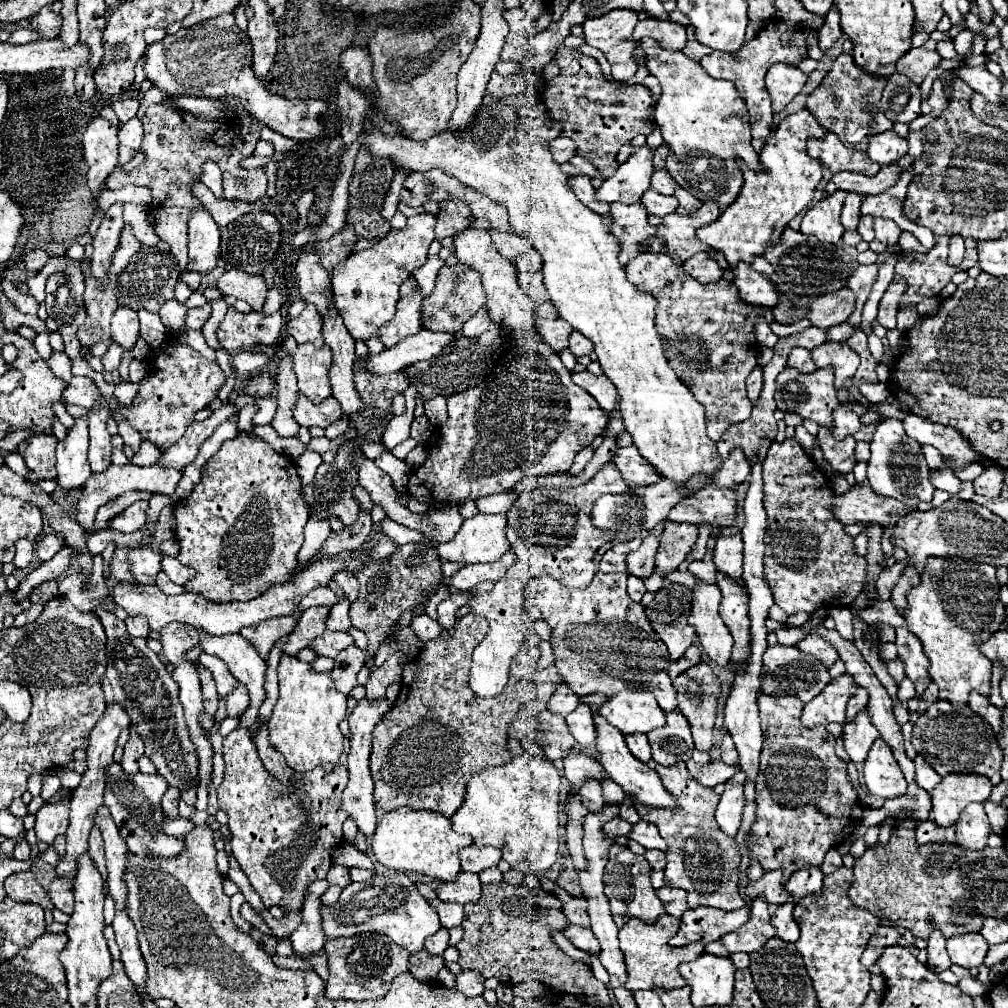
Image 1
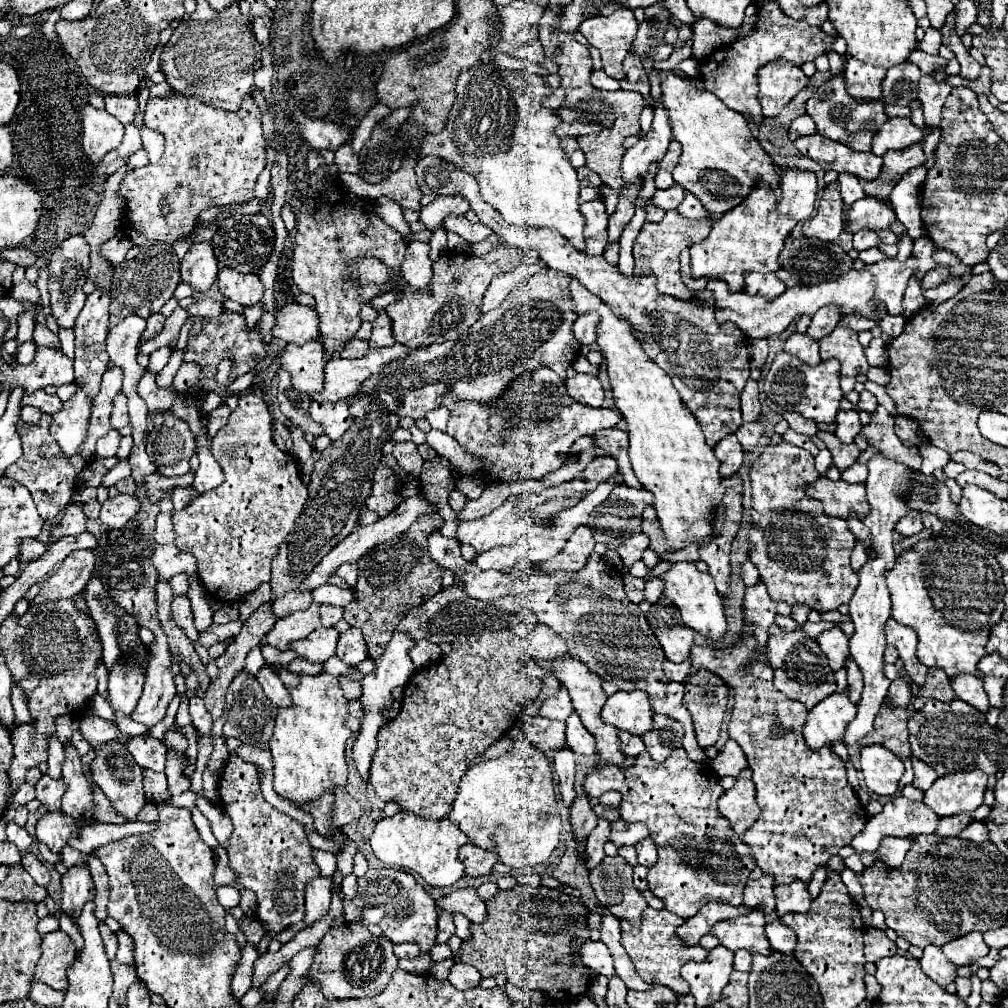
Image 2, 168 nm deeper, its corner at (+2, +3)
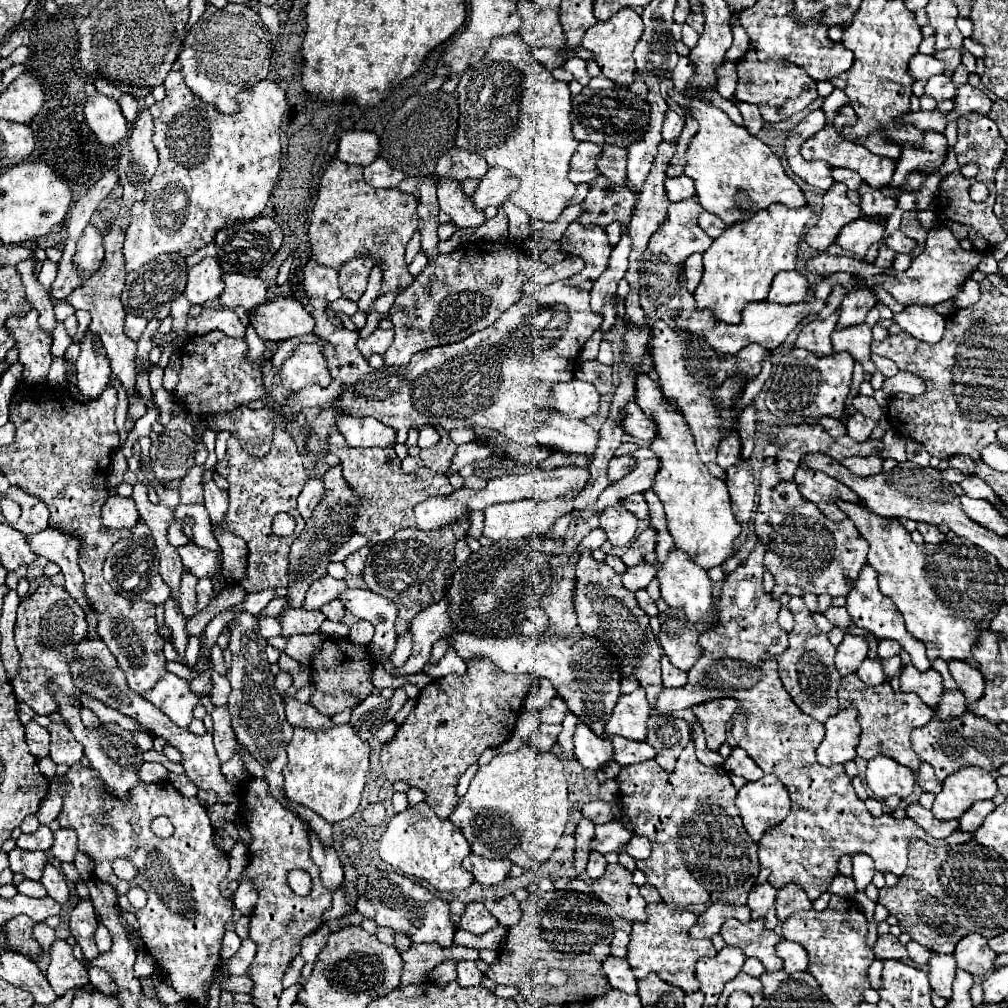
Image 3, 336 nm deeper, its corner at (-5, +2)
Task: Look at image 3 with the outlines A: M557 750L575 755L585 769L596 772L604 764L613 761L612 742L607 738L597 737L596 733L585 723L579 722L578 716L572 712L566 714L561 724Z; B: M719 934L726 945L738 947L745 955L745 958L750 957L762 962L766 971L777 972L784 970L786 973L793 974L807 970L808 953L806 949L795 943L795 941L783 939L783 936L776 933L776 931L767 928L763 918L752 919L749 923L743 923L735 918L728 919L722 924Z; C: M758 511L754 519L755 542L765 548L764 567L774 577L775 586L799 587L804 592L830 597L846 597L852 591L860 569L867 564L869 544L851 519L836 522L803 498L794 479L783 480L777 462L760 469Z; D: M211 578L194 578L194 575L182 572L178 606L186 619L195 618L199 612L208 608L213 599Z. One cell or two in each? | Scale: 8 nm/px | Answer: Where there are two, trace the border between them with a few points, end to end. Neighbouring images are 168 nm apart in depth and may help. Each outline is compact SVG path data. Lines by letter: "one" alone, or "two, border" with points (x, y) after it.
A: two, border (579, 722), (574, 727), (573, 753)
B: two, border (782, 939), (774, 946), (774, 950), (782, 960), (783, 969)
C: one
D: two, border (199, 578), (194, 588), (196, 607), (199, 611)

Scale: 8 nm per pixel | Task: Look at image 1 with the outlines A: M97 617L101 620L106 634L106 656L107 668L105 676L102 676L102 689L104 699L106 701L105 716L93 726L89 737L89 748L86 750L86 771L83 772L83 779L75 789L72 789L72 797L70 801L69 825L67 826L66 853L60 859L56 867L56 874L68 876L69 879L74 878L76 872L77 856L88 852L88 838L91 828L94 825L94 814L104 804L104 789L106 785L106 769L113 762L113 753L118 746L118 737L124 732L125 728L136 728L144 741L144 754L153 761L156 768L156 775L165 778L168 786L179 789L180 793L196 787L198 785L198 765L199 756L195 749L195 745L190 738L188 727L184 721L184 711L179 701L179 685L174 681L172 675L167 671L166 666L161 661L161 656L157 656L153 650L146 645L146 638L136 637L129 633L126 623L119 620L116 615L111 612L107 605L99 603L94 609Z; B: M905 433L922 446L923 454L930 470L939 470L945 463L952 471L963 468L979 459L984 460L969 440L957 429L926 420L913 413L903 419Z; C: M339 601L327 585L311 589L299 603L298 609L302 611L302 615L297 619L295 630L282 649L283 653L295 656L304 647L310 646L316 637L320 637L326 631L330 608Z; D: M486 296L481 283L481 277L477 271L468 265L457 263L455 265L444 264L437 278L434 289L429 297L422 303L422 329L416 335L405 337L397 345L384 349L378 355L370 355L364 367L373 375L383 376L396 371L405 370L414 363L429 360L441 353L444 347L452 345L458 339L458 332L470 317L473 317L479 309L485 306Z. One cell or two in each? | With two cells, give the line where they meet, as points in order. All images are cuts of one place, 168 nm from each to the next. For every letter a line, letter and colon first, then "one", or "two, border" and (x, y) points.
A: two, border (106, 704), (110, 702), (120, 704), (127, 712), (129, 727)
B: two, border (922, 446), (934, 446), (942, 456), (943, 462)
C: two, border (329, 608), (326, 605), (311, 606), (302, 612)
D: two, border (422, 328), (440, 331), (457, 334)

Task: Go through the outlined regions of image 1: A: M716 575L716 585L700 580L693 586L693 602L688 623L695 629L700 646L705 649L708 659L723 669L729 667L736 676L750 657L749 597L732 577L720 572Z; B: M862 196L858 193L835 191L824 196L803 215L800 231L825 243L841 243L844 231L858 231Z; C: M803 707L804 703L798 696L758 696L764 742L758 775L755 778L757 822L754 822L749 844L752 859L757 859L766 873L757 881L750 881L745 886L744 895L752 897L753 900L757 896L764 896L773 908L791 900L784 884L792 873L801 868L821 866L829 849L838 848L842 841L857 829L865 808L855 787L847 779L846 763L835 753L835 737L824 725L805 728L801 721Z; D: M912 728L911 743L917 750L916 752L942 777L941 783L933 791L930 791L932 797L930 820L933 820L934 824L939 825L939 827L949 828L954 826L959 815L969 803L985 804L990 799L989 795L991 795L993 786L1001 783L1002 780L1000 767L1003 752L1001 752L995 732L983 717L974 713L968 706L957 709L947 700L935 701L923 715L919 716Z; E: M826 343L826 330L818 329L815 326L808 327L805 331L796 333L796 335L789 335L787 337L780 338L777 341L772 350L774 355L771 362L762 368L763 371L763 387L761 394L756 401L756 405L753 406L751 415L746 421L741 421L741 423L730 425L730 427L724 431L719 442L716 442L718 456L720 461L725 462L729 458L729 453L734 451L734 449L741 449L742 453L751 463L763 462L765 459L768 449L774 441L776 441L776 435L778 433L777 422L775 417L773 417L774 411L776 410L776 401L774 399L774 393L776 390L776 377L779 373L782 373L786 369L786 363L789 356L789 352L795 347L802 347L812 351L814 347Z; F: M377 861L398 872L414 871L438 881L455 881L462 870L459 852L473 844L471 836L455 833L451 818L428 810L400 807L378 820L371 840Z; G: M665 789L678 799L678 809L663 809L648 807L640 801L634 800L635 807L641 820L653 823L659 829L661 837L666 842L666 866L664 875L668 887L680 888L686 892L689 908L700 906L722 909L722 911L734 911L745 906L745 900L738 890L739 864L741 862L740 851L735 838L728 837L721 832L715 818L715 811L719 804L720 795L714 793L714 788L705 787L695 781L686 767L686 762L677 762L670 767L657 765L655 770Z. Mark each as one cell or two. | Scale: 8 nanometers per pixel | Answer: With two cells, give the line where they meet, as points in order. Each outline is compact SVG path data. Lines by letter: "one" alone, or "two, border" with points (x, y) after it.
A: two, border (716, 585), (721, 594), (717, 609), (720, 618), (733, 639), (729, 666)
B: two, border (847, 192), (839, 214), (840, 223), (845, 230)
C: two, border (765, 871), (778, 868), (782, 873), (783, 878), (781, 881), (783, 884)
D: two, border (942, 778), (948, 772), (975, 772), (977, 774), (984, 774), (993, 785)
E: one
F: one
G: one

